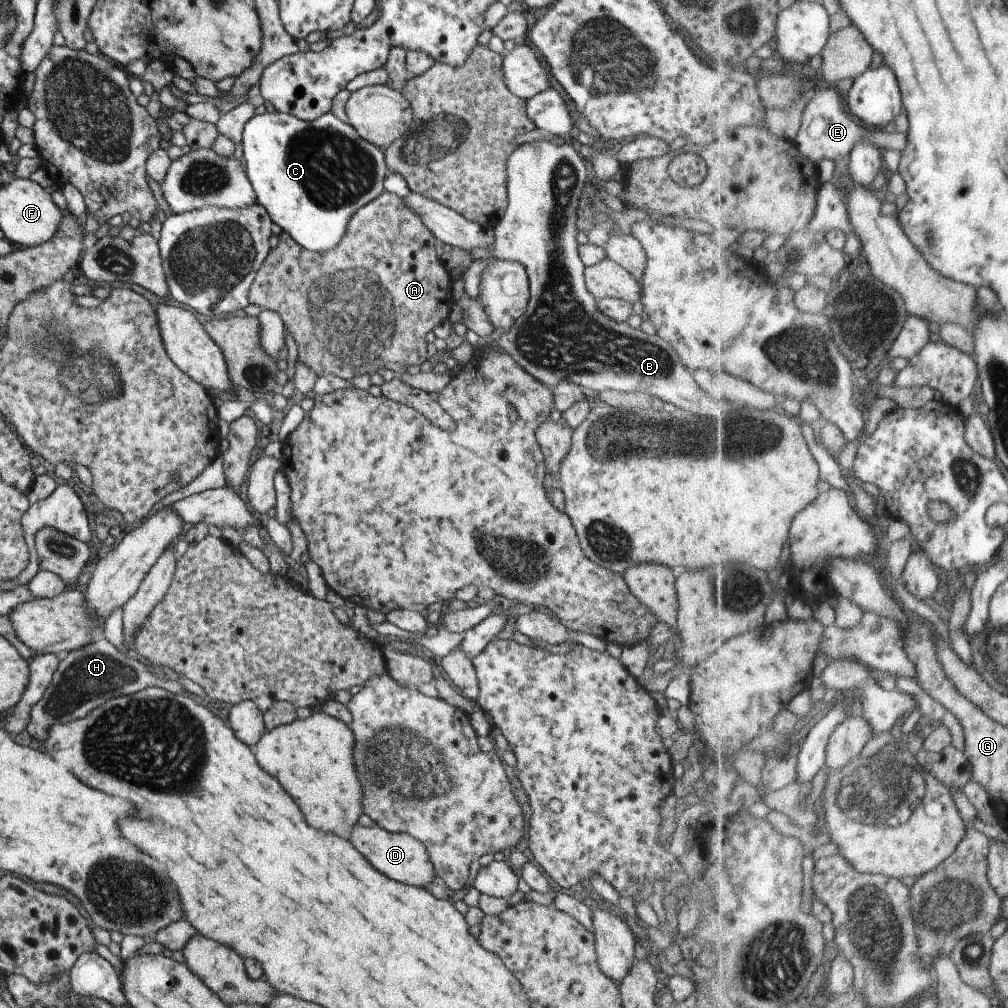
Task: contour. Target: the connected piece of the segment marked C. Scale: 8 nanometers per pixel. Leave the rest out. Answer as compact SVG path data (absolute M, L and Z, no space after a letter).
M274 109L253 114L242 130L240 144L245 176L251 183L256 202L263 206L273 224L293 238L293 242L317 254L333 250L341 242L345 226L355 210L384 190L383 180L388 170L383 149L365 142L352 126L341 122L330 112L310 121Z

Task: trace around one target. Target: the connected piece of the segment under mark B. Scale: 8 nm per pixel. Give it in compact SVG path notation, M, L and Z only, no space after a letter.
M568 139L560 145L553 144L552 141L553 140L535 140L529 143L523 143L522 145L519 144L519 146L516 146L515 150L507 156L507 206L505 207L503 216L499 219L499 222L492 228L493 238L495 238L495 242L493 243L493 256L497 256L498 259L507 259L511 262L517 262L517 264L523 266L525 274L528 276L529 300L527 301L525 312L523 312L523 314L513 322L509 327L509 330L507 330L505 334L501 335L500 338L493 340L495 346L497 346L499 350L503 350L505 354L509 354L509 356L513 358L513 362L515 362L519 368L523 368L527 374L533 376L533 378L537 379L541 384L544 384L549 389L553 388L553 386L557 386L559 382L570 382L584 390L586 393L595 392L597 394L599 390L605 390L605 388L609 388L609 390L619 390L621 392L639 391L655 396L655 398L659 398L662 402L669 402L669 404L676 406L677 409L685 410L685 412L689 412L689 414L693 414L693 416L703 416L703 419L726 419L731 416L731 414L734 414L735 409L740 410L743 407L746 407L731 402L722 394L714 393L707 387L704 380L697 377L695 374L690 373L688 370L685 370L685 368L681 366L681 361L671 346L669 346L664 340L661 340L656 334L647 335L639 328L629 327L627 323L613 322L613 320L607 318L607 316L603 316L603 314L595 308L596 300L591 296L591 294L589 294L589 292L587 292L587 288L585 288L585 280L583 276L585 266L581 260L579 260L578 244L575 241L575 234L578 232L575 228L575 220L577 220L577 214L575 212L577 212L577 204L579 204L579 196L581 196L581 188L583 188L583 184L585 184L585 178L588 178L589 175L588 164L584 159L583 153L576 152Z

